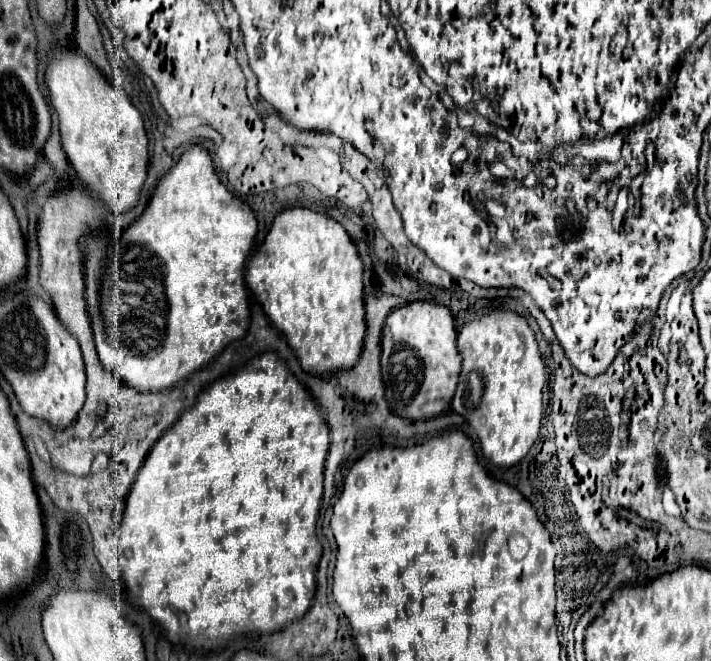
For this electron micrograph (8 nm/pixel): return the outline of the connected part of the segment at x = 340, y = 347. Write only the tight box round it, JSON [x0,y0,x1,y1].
[245,208,365,376]

